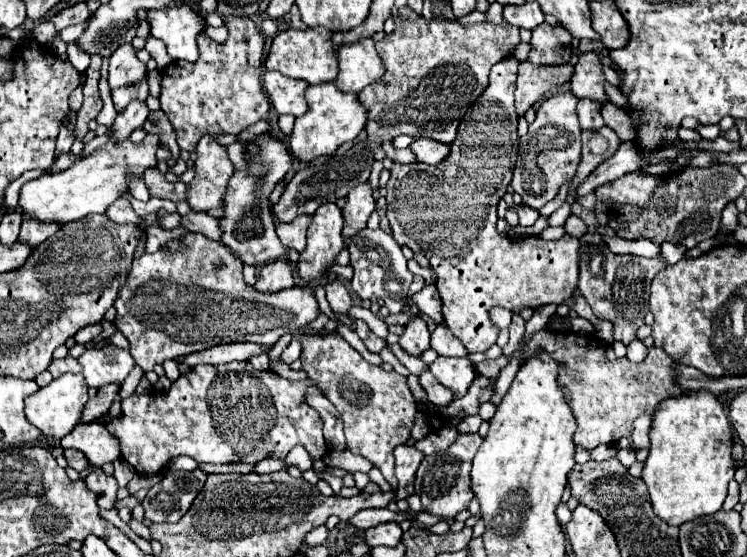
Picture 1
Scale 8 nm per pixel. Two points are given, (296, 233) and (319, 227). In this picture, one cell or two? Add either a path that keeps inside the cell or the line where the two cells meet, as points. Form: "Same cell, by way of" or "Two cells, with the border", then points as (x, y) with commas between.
Two cells, with the border (300, 253), (303, 253), (307, 247), (307, 228), (308, 225), (310, 225), (312, 216)

